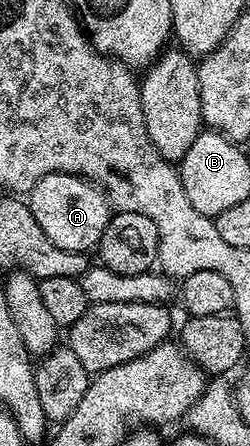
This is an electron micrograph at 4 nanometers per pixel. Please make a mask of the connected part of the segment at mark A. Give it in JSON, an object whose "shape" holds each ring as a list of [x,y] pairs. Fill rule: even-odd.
{"shape":[[[72,173],[46,175],[27,194],[26,204],[34,219],[38,219],[38,227],[42,227],[42,231],[50,235],[50,240],[66,251],[88,253],[95,250],[108,226],[108,196],[87,177],[76,177]]]}

